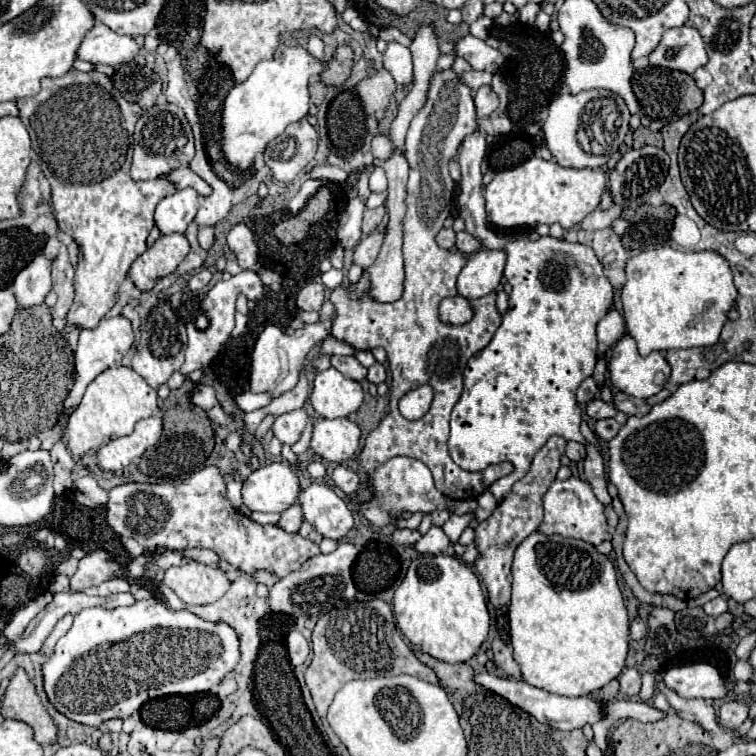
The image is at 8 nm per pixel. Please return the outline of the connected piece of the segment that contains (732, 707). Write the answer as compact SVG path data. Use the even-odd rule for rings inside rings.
M733 700L733 702L723 702L719 708L719 724L725 728L739 728L749 716L749 704L741 702L741 700Z

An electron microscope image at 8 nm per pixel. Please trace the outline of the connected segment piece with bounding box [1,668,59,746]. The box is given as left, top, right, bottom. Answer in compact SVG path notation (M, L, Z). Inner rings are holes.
M21 668L15 672L15 676L9 682L9 688L3 696L1 714L3 714L3 718L27 722L33 728L35 740L41 746L55 744L59 728L53 722L53 718L49 716L41 698L37 696L33 682L29 680L25 670L21 670Z

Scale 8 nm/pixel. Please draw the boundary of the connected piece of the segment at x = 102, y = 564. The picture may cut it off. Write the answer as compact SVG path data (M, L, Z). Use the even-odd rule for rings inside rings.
M93 550L79 560L77 572L71 576L71 592L83 592L89 586L97 586L117 572L121 572L121 566L105 550Z

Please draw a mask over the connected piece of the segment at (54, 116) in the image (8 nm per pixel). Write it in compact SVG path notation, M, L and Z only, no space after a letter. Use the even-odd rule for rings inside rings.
M69 70L61 78L41 80L41 92L31 98L17 100L19 118L23 120L33 150L41 162L43 174L51 184L51 204L57 216L59 228L69 234L79 246L79 266L75 272L75 302L67 314L67 328L61 334L67 334L71 326L95 328L99 320L113 308L117 302L119 284L127 278L127 272L137 256L141 256L147 246L145 240L149 230L155 226L153 212L155 206L177 188L169 178L155 178L147 182L135 182L129 176L131 158L133 158L133 128L141 116L141 108L133 102L127 102L121 92L113 86L113 78L101 72L79 72Z

